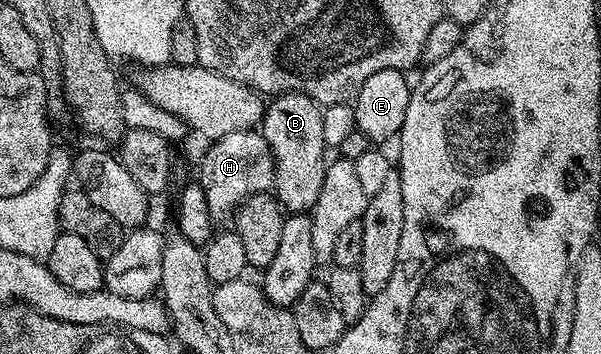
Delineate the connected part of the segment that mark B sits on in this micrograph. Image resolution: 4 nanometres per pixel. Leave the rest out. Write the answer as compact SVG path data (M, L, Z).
M293 90L275 95L264 107L262 133L276 162L274 198L288 214L311 211L318 200L318 192L322 192L326 165L324 114L325 111L313 98Z

